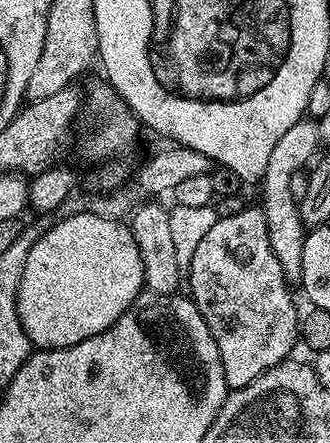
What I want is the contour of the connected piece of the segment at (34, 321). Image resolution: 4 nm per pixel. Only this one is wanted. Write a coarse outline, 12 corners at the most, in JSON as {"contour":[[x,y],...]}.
{"contour":[[48,227],[18,316],[36,349],[109,329],[144,289],[131,227]]}

